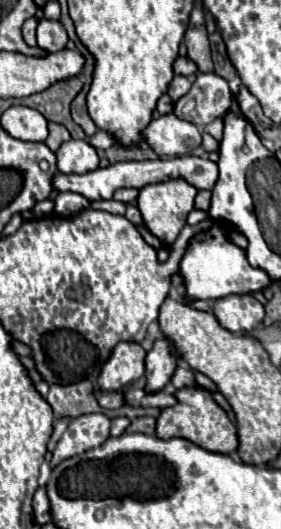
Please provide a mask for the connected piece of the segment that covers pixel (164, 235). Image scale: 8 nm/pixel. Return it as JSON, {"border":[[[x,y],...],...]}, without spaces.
{"border":[[[182,177],[142,187],[140,195],[138,195],[138,209],[142,213],[142,219],[144,219],[146,227],[148,227],[148,231],[152,235],[156,235],[158,239],[162,239],[164,243],[172,245],[176,241],[178,233],[182,231],[182,227],[186,225],[188,213],[194,209],[196,193],[198,191],[186,179],[182,179]]]}

